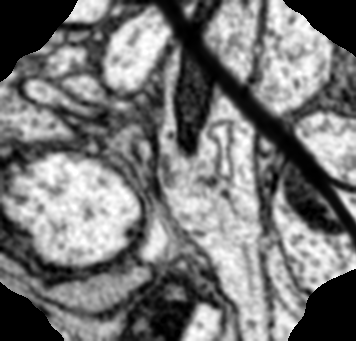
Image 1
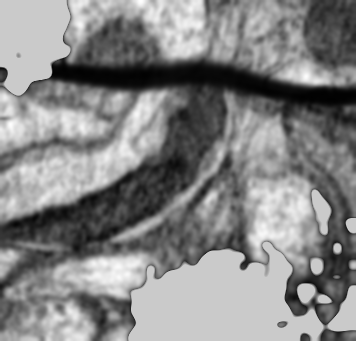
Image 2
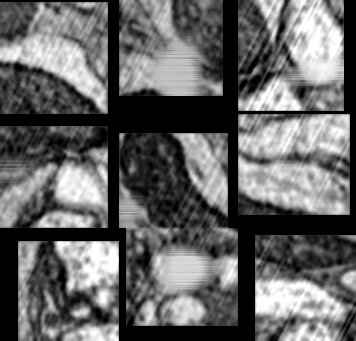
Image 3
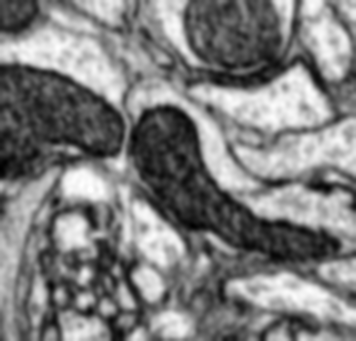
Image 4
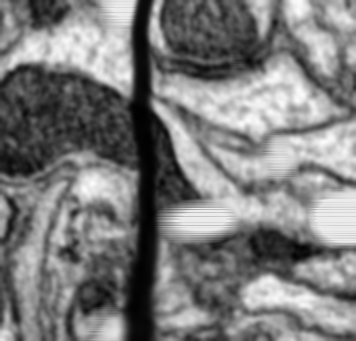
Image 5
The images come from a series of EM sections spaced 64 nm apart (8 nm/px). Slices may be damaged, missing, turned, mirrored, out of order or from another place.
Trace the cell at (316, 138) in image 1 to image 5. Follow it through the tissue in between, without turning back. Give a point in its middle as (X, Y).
(325, 56)

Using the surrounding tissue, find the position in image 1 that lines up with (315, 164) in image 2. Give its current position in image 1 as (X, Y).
(99, 264)

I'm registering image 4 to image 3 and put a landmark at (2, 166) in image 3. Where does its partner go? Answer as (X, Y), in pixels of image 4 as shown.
(13, 155)

